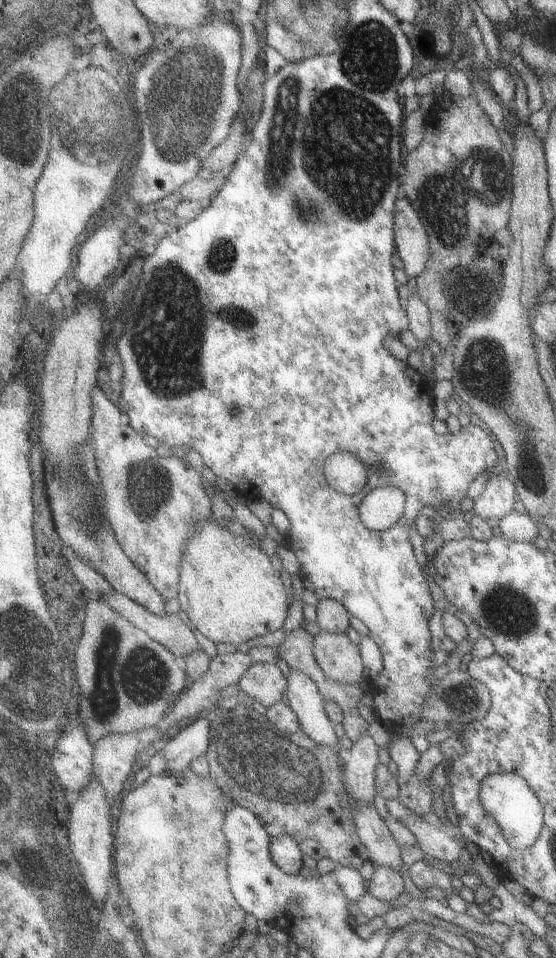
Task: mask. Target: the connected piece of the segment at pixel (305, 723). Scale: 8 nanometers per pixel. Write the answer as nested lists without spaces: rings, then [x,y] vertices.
[[[290,669],[288,674],[288,704],[300,718],[301,730],[319,744],[336,748],[340,756],[346,752],[339,747],[335,723],[326,711],[326,700],[318,686],[301,671]]]

